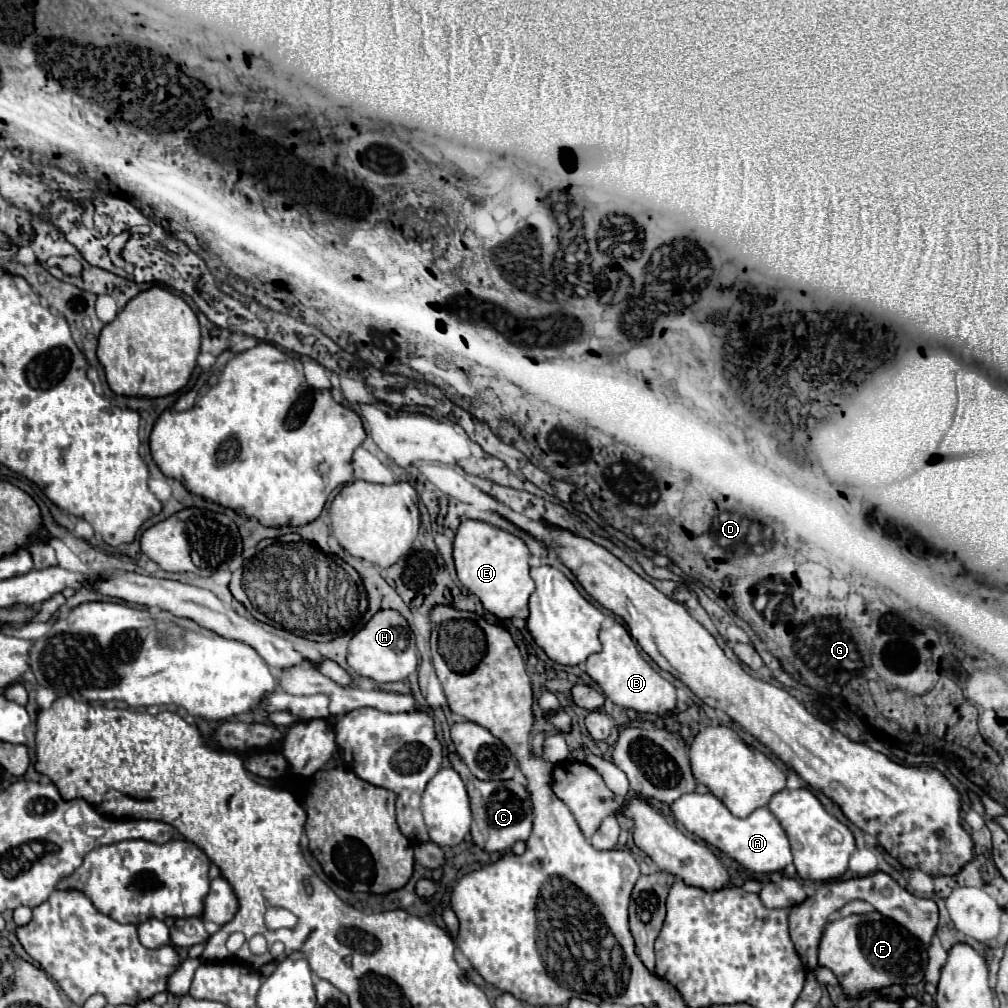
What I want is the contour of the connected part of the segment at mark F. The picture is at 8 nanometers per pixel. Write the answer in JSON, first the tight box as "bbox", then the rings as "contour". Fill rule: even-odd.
{"bbox":[818,911,928,997],"contour":[[[872,911],[866,915],[848,915],[828,923],[820,941],[818,963],[828,967],[838,977],[846,997],[858,997],[860,993],[872,989],[920,983],[928,965],[928,953],[924,943],[908,929],[878,911]]]}

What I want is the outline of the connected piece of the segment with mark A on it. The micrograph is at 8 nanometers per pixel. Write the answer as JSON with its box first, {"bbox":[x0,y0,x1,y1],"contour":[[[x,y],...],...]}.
{"bbox":[670,793,792,873],"contour":[[[686,793],[680,799],[676,799],[670,805],[670,809],[672,809],[672,815],[676,817],[676,821],[680,825],[684,825],[690,833],[694,833],[696,837],[714,845],[716,849],[730,855],[734,861],[738,861],[740,865],[744,865],[746,869],[750,869],[754,873],[782,871],[786,865],[792,863],[788,837],[786,837],[782,825],[778,823],[778,819],[770,813],[768,805],[756,809],[750,817],[740,819],[740,817],[734,817],[728,811],[728,807],[712,793],[704,793],[704,795]]]}

